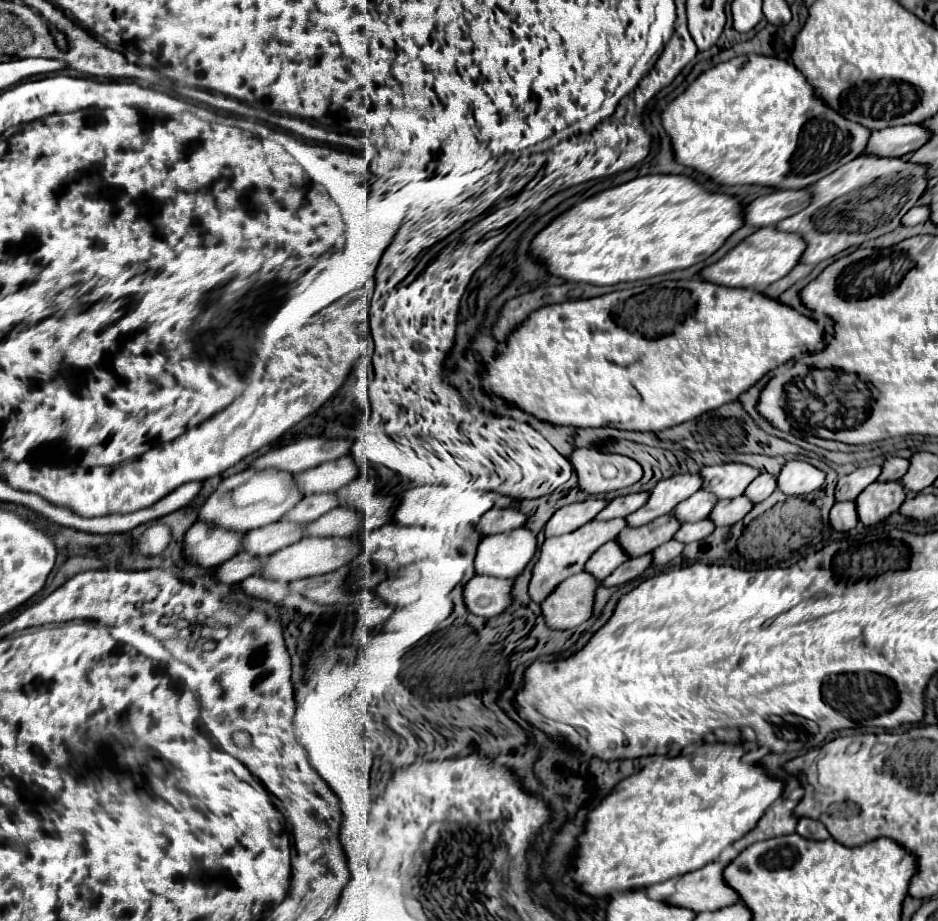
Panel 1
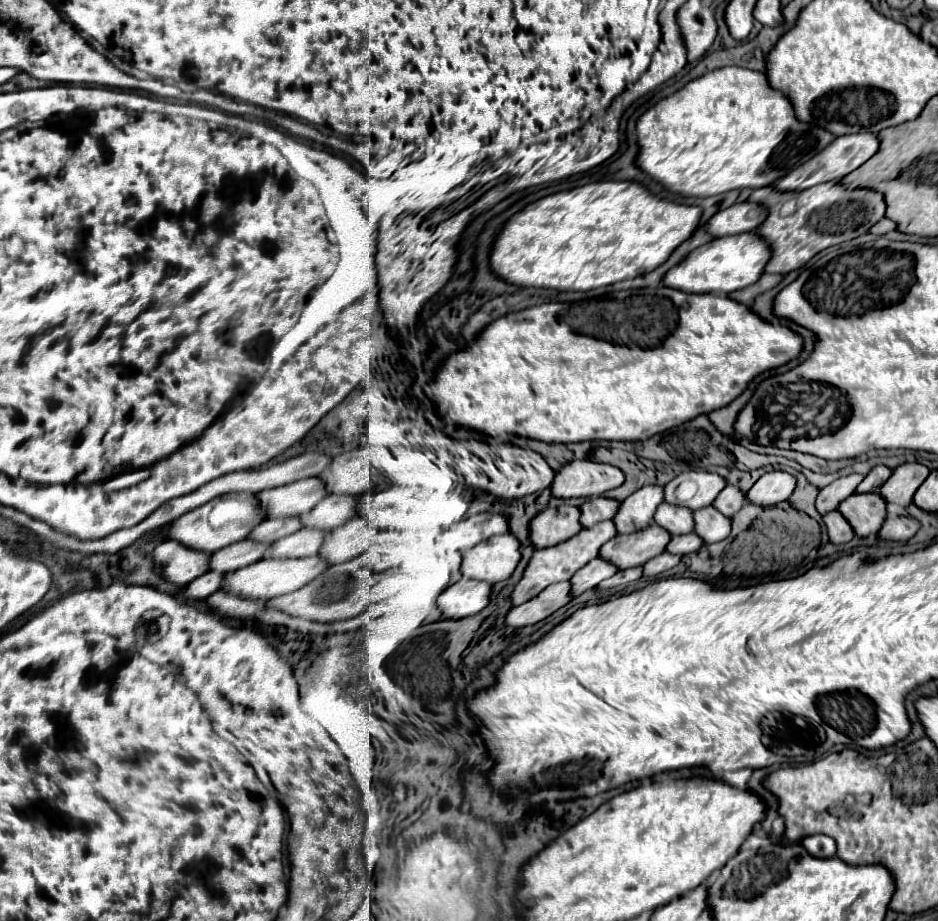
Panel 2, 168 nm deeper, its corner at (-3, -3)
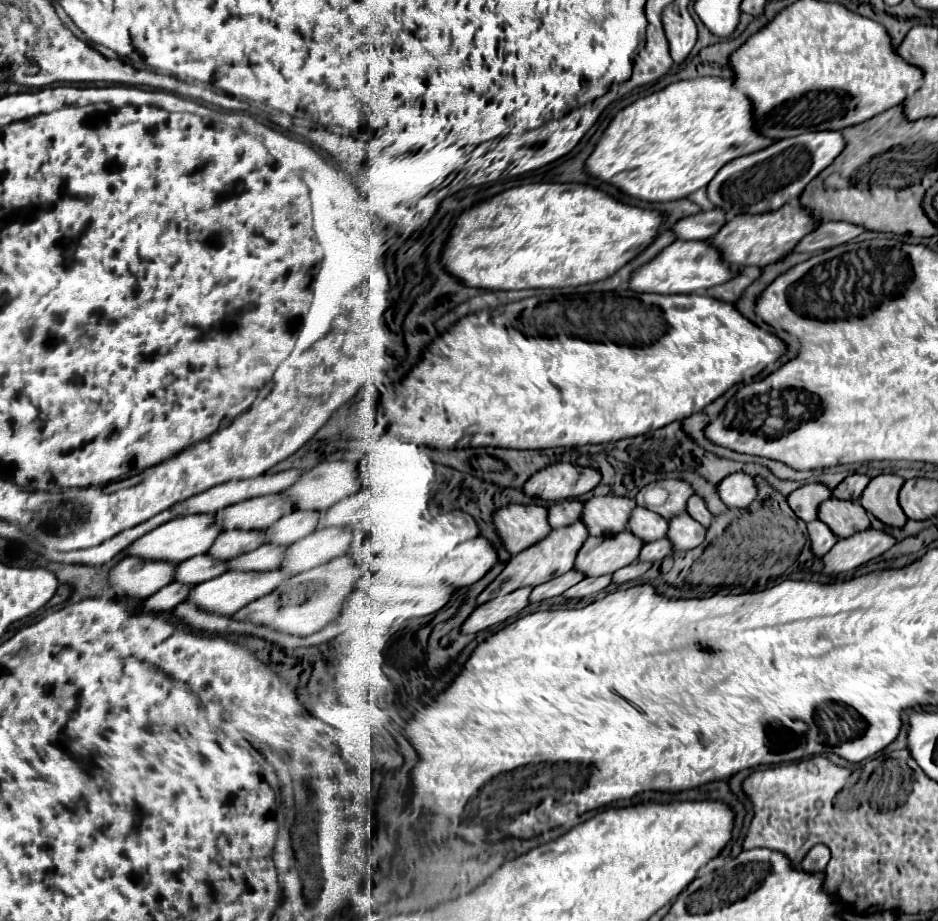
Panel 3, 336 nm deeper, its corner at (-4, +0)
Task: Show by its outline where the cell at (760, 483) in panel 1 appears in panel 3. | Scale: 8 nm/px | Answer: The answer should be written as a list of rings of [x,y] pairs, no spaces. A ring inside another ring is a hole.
[[[692,496],[692,498],[688,500],[686,512],[688,512],[690,518],[696,518],[696,522],[700,522],[702,526],[710,526],[710,522],[712,522],[712,514],[710,514],[708,508],[704,506],[702,498],[698,498],[698,496]]]

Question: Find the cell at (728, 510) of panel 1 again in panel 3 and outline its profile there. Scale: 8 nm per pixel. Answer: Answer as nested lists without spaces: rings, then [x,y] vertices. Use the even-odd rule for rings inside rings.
[[[680,514],[680,516],[668,520],[666,536],[672,542],[672,550],[682,552],[682,550],[692,550],[698,544],[702,544],[704,536],[706,536],[706,528],[700,526],[698,522],[694,522],[688,514]]]

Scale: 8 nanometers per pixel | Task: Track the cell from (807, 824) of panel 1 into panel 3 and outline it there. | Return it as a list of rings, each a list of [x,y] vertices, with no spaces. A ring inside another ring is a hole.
[[[816,844],[800,862],[800,870],[806,870],[808,874],[824,872],[828,860],[830,860],[830,850],[824,844]]]

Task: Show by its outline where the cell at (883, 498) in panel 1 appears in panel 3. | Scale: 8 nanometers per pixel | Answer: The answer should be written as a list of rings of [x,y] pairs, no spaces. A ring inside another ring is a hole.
[[[828,498],[820,504],[818,520],[824,522],[838,538],[848,538],[870,526],[870,518],[858,502],[836,498]]]

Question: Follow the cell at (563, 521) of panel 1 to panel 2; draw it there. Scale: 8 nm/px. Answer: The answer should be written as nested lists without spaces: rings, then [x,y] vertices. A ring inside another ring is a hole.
[[[561,505],[557,509],[545,509],[531,521],[531,541],[537,549],[557,545],[579,533],[579,507]]]

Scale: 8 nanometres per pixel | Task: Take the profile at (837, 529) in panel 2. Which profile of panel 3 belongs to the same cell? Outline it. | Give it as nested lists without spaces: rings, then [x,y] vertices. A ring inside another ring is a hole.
[[[814,520],[810,522],[808,526],[808,538],[810,538],[810,550],[814,556],[824,556],[834,544],[836,544],[836,536],[828,530],[826,524],[822,524],[820,520]]]

